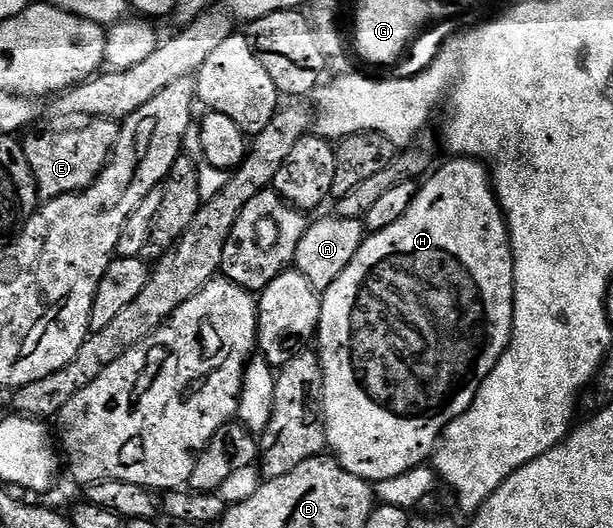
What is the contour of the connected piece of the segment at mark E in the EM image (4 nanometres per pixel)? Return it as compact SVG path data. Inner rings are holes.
M94 118L77 125L85 126L77 126L74 130L34 129L29 132L34 134L24 135L25 155L37 185L38 199L48 200L64 194L78 194L81 190L86 190L97 175L103 172L103 168L109 165L113 149L119 140L120 125L111 118Z

